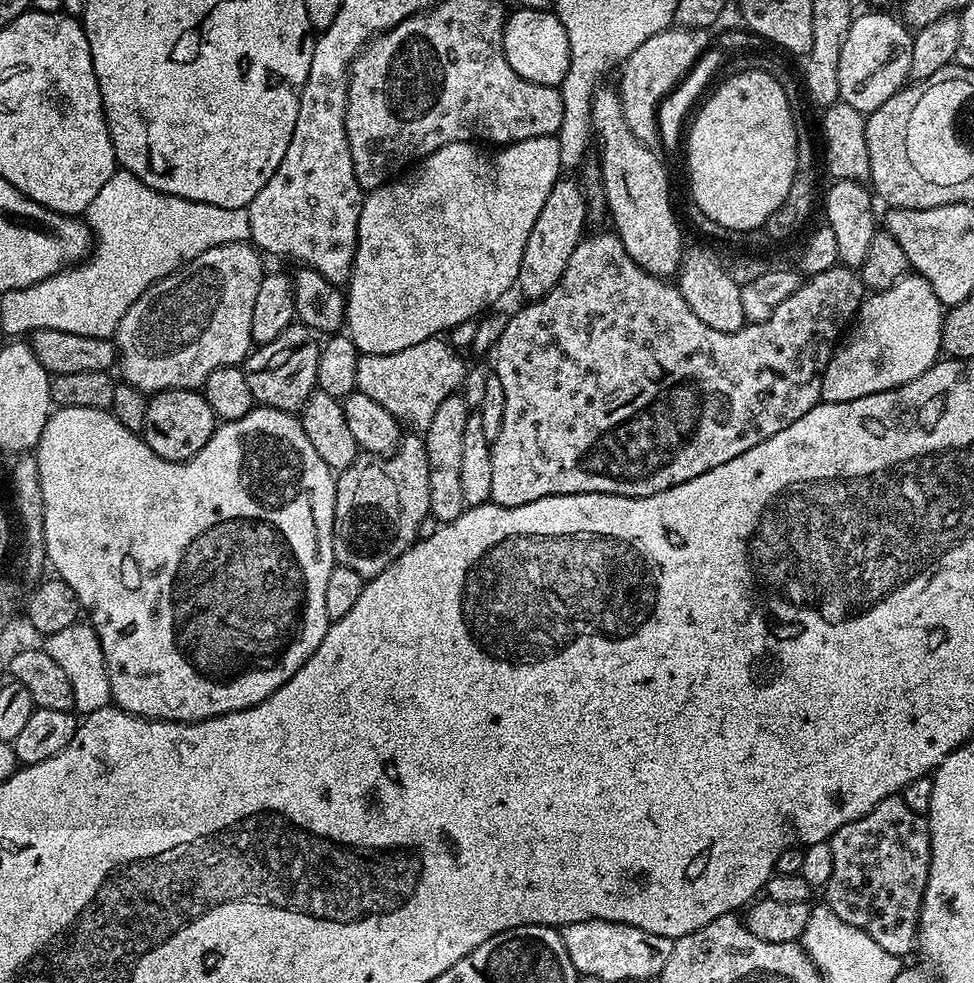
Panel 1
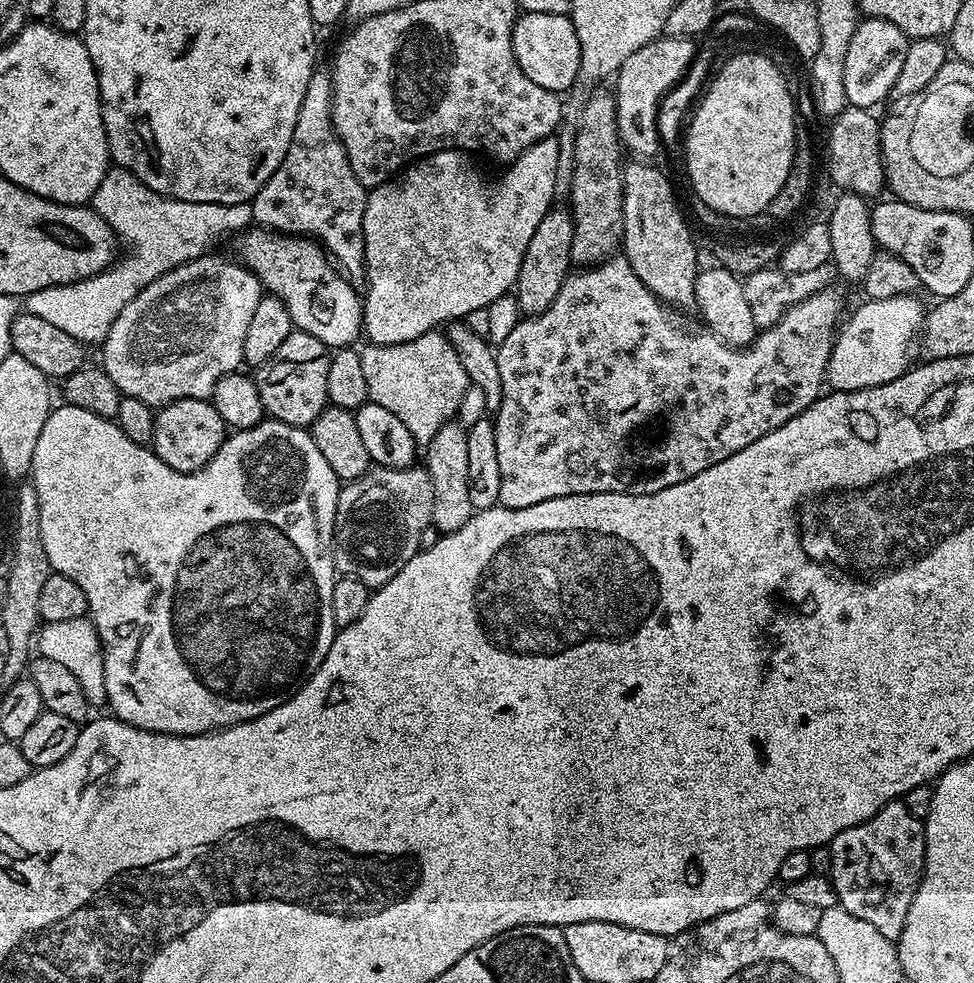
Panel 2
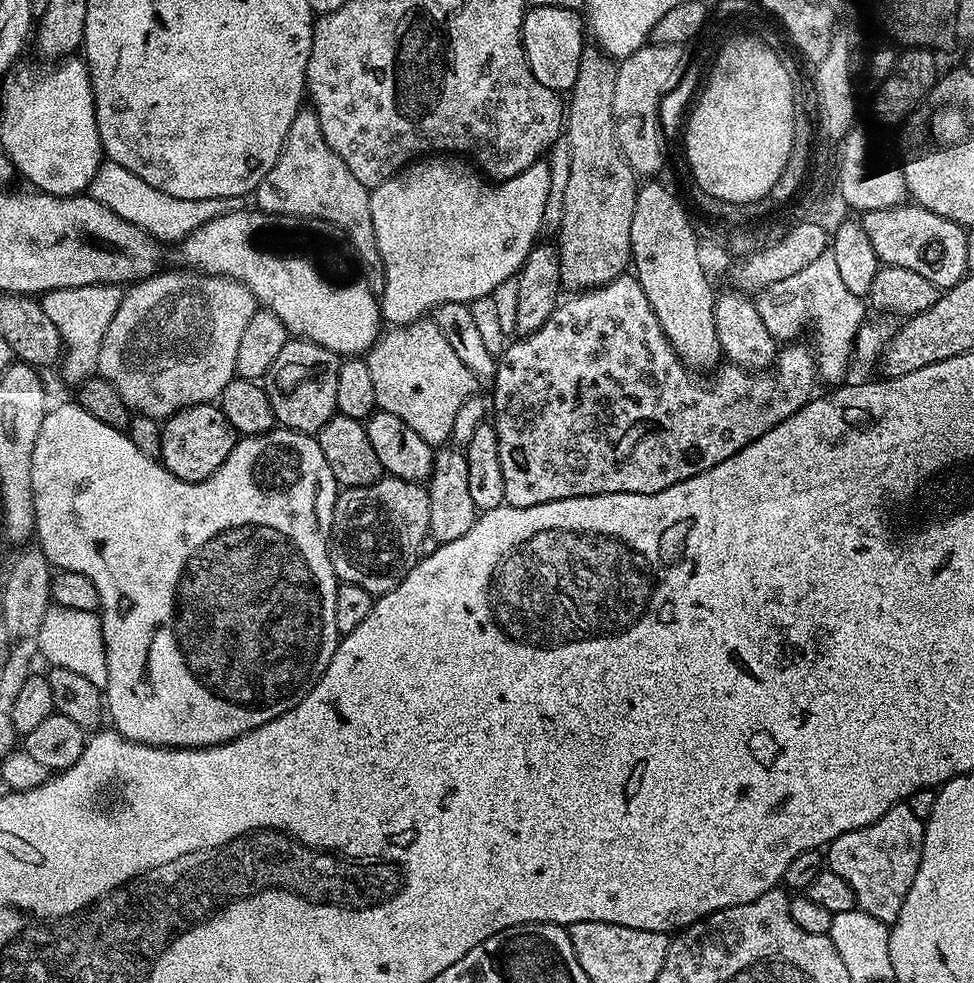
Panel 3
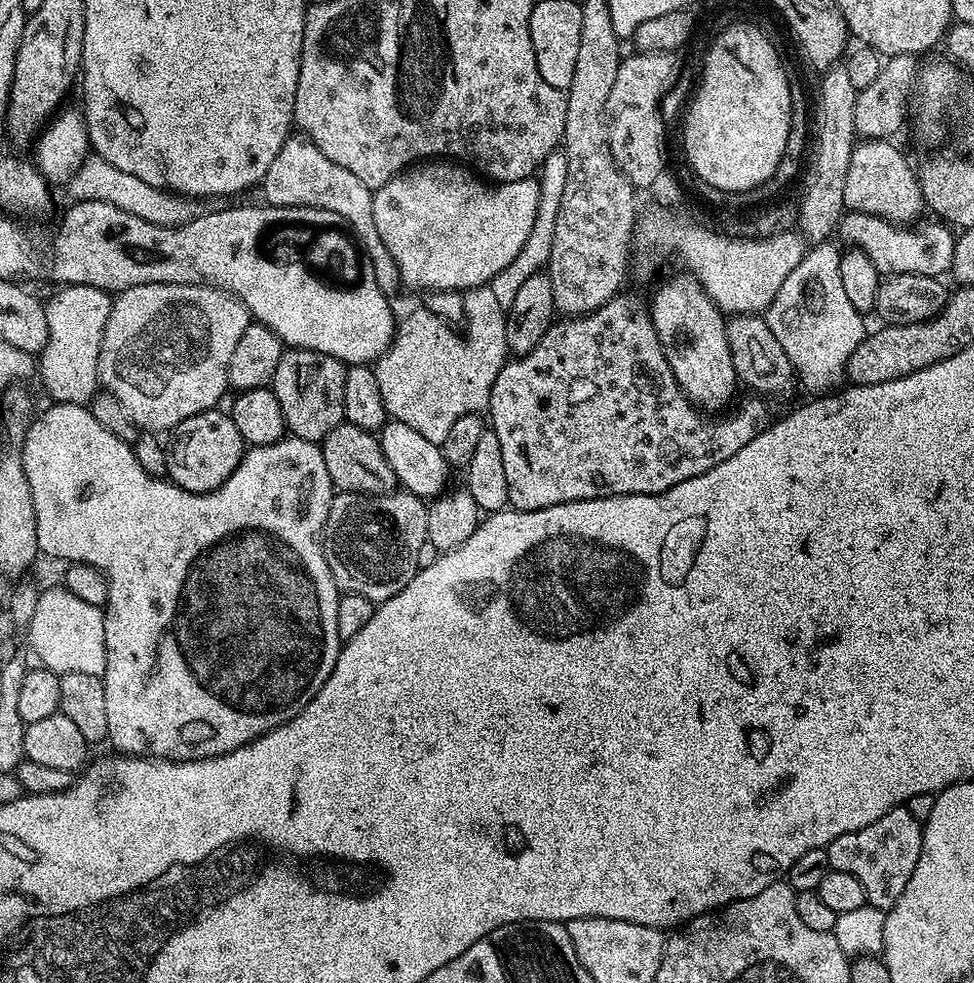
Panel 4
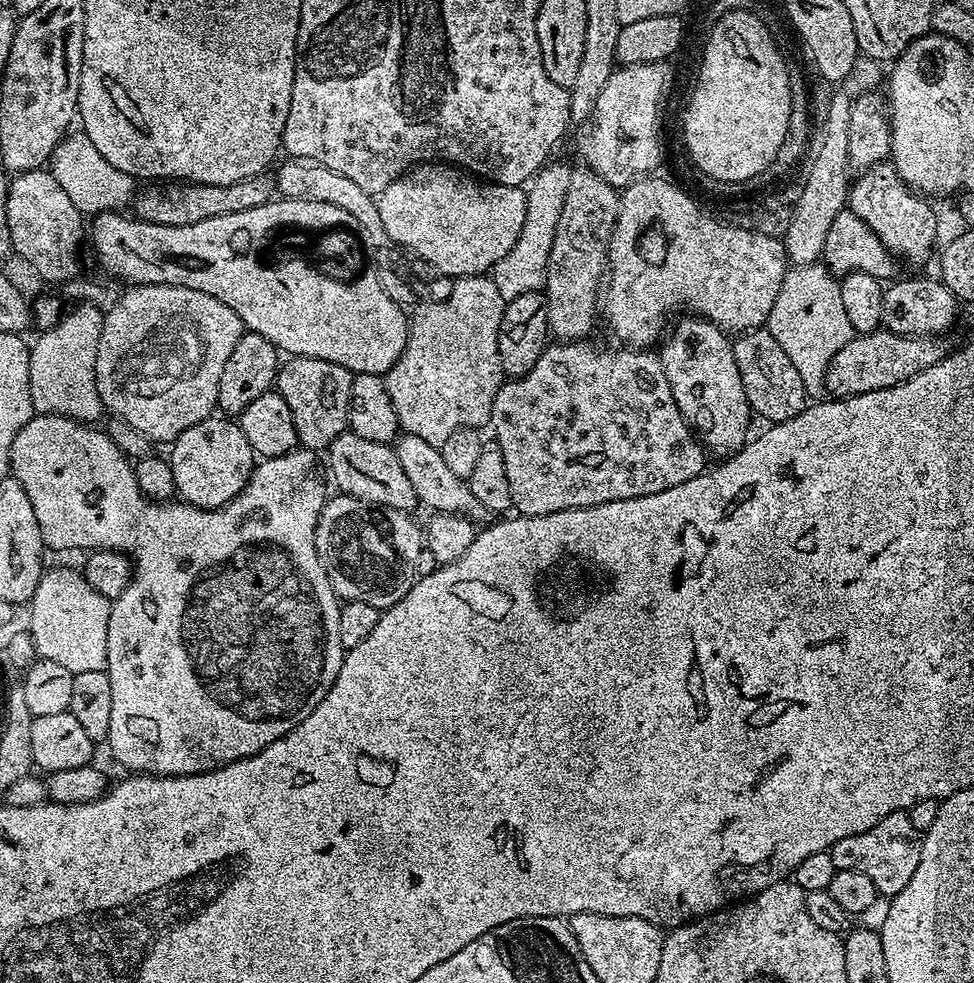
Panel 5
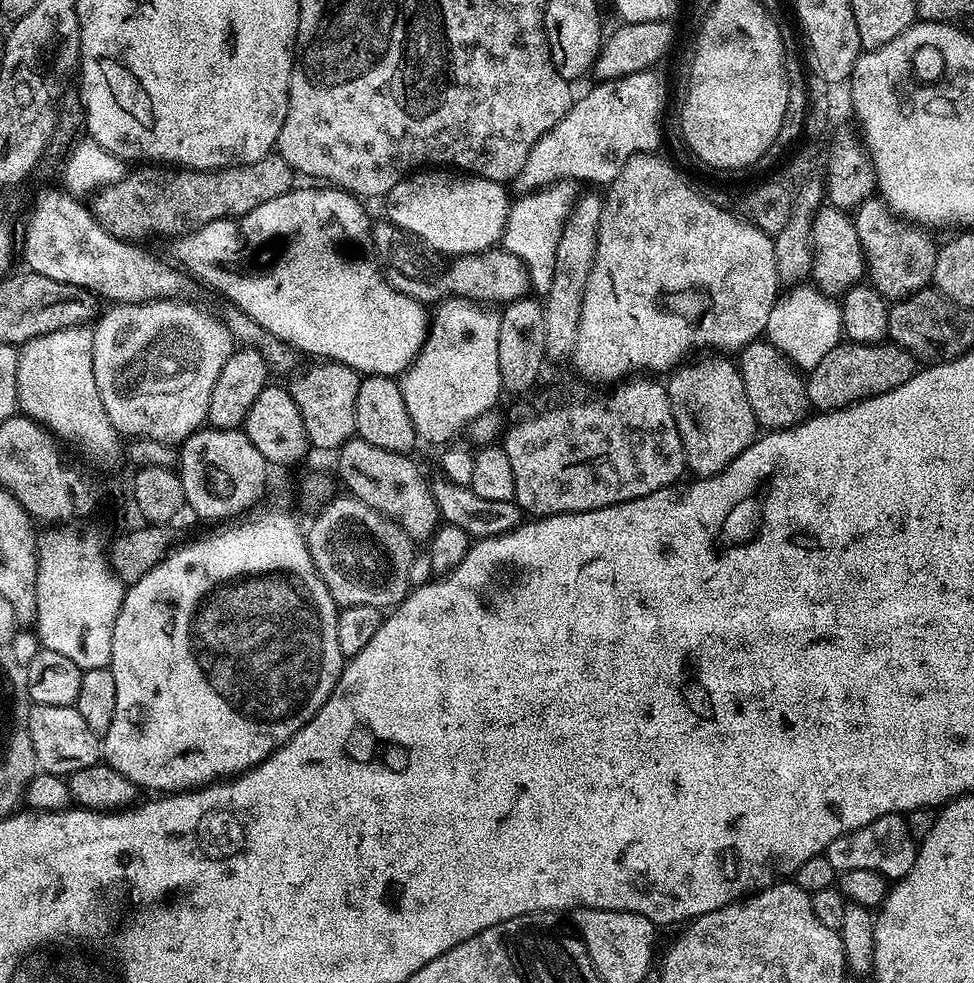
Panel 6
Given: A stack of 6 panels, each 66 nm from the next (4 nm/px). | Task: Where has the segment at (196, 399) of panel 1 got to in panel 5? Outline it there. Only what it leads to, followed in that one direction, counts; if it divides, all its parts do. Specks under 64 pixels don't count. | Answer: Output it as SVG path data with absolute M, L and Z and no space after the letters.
M220 414L208 416L202 422L190 426L190 430L182 430L182 434L171 441L170 448L175 491L183 503L196 508L207 510L224 507L248 485L252 477L254 453L235 419Z

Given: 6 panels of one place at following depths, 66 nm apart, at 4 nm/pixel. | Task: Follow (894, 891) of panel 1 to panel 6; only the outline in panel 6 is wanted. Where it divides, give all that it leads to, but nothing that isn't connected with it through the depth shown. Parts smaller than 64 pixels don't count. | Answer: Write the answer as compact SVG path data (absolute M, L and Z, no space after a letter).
M903 815L883 816L842 838L834 838L828 844L827 857L830 866L839 874L846 870L872 870L889 882L902 880L914 866L918 851L918 841L908 829L908 821Z

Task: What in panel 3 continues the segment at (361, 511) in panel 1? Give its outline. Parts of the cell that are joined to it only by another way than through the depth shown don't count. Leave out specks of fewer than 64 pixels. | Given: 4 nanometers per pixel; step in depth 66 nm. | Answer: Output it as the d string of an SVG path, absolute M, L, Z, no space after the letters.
M385 475L374 484L345 488L337 495L332 519L332 532L328 536L328 553L337 581L371 592L379 598L384 593L394 590L406 574L420 559L418 545L428 534L430 522L430 498L423 483L414 480L399 480L396 476Z

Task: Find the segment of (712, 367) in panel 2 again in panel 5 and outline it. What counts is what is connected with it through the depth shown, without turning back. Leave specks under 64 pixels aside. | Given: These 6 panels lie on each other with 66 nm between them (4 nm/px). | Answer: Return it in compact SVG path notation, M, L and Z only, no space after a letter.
M583 338L571 342L549 343L548 347L544 349L544 353L538 358L538 362L534 362L534 366L530 366L527 374L505 379L494 398L490 428L496 431L494 443L502 450L502 459L506 462L506 478L510 481L512 506L519 515L545 516L554 514L558 510L589 508L595 504L658 494L662 490L670 490L670 486L682 486L682 482L690 482L690 478L701 476L706 470L706 463L704 464L706 449L696 439L695 432L682 418L682 414L674 402L670 382L666 382L666 370L662 370L659 355L655 351L635 346L607 348L604 344L587 344L588 342Z

